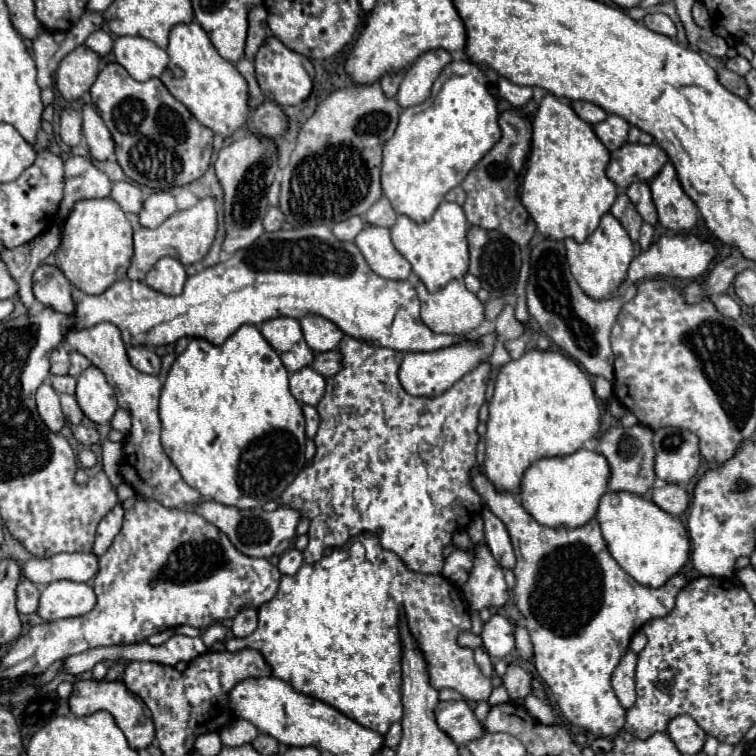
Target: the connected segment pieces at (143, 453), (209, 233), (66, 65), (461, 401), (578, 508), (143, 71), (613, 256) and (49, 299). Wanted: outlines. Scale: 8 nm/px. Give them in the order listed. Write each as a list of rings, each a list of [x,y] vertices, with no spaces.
[[[109,322],[97,324],[87,330],[69,330],[67,342],[73,350],[77,350],[85,358],[89,358],[99,370],[103,370],[107,382],[115,388],[119,406],[131,414],[133,426],[127,434],[127,440],[123,442],[123,458],[119,462],[119,474],[123,482],[133,486],[133,490],[141,494],[145,500],[155,500],[169,510],[195,510],[197,502],[201,502],[201,494],[181,478],[179,470],[173,466],[159,440],[161,432],[161,420],[157,414],[161,394],[159,378],[143,374],[131,366],[125,344],[121,340],[121,332],[117,326]]]
[[[203,198],[193,208],[175,212],[159,228],[151,230],[151,228],[141,226],[133,234],[133,238],[135,238],[135,256],[133,256],[133,262],[131,262],[129,270],[127,270],[127,276],[131,280],[143,282],[145,274],[163,256],[177,258],[183,266],[201,262],[207,256],[207,252],[209,252],[209,248],[211,248],[211,244],[215,240],[215,234],[217,234],[217,200],[215,198]]]
[[[77,46],[57,68],[57,90],[65,100],[77,100],[93,86],[101,68],[101,56],[87,46]]]
[[[351,336],[341,340],[339,350],[343,354],[343,370],[327,378],[325,396],[317,404],[321,416],[321,426],[313,438],[317,454],[281,496],[281,504],[297,508],[311,520],[309,544],[303,552],[305,562],[313,564],[323,558],[327,548],[339,548],[349,538],[371,532],[377,534],[383,548],[395,552],[409,570],[441,574],[445,562],[443,548],[451,544],[459,522],[469,524],[481,508],[481,496],[471,486],[471,470],[477,464],[479,408],[485,402],[491,364],[487,360],[481,362],[447,392],[431,398],[411,396],[399,384],[397,370],[403,358],[401,352],[369,346]]]
[[[577,450],[569,456],[541,458],[527,468],[521,484],[523,508],[543,526],[551,528],[577,528],[587,524],[599,506],[601,496],[607,492],[609,482],[609,462],[603,454],[591,450]]]
[[[141,36],[115,38],[113,54],[117,62],[139,82],[161,76],[169,66],[167,52]]]
[[[605,214],[601,218],[599,228],[583,244],[577,244],[575,240],[565,240],[565,248],[567,248],[567,262],[571,266],[571,274],[573,278],[577,278],[577,284],[581,286],[581,290],[589,294],[589,298],[615,296],[621,290],[627,278],[629,264],[635,256],[629,234],[613,214]]]
[[[43,264],[33,274],[33,292],[39,302],[59,312],[73,312],[71,284],[57,266]]]

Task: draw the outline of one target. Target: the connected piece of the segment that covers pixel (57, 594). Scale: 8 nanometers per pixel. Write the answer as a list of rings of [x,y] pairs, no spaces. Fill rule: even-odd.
[[[51,582],[39,598],[37,614],[45,622],[55,622],[61,618],[75,618],[93,610],[97,598],[93,588],[85,582]]]

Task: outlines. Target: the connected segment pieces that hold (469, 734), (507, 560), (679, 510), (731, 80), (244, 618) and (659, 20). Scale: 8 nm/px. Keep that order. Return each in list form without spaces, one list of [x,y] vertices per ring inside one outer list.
[[[465,700],[439,702],[435,716],[437,716],[439,728],[445,730],[457,746],[465,746],[471,740],[477,740],[485,734],[483,724],[475,718],[473,710]]]
[[[487,506],[483,508],[481,516],[485,522],[485,544],[489,546],[491,554],[497,558],[497,562],[503,568],[511,570],[515,566],[515,552],[513,552],[513,544],[511,544],[505,524]]]
[[[665,484],[663,488],[655,488],[653,490],[653,498],[651,498],[661,510],[665,510],[667,514],[679,516],[687,510],[689,506],[689,494],[683,486],[679,484]]]
[[[721,68],[721,70],[717,70],[717,78],[719,78],[719,82],[721,82],[729,92],[733,92],[733,94],[737,94],[737,96],[741,96],[741,98],[747,98],[749,88],[745,86],[745,78],[743,78],[743,76],[733,74],[733,72],[727,70],[727,68]]]
[[[245,608],[245,610],[241,610],[241,612],[233,618],[231,630],[233,630],[235,638],[245,638],[245,636],[249,636],[255,628],[257,628],[257,610],[253,610],[253,608]]]
[[[647,14],[643,18],[643,24],[653,30],[653,32],[659,32],[659,34],[665,34],[669,38],[675,38],[677,30],[675,30],[675,24],[673,20],[667,16],[667,14]]]

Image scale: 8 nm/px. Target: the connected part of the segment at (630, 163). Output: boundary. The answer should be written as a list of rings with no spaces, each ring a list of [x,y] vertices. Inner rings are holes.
[[[625,144],[611,152],[611,160],[607,164],[607,176],[619,186],[627,188],[631,182],[643,180],[649,182],[659,174],[663,164],[667,162],[667,154],[657,144]]]

